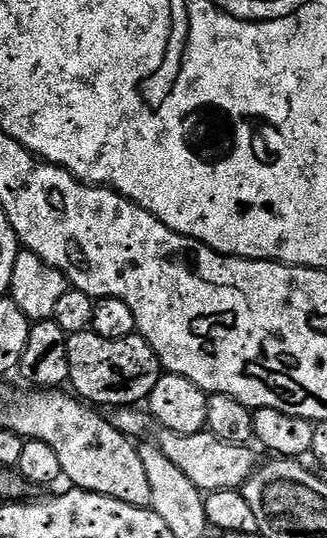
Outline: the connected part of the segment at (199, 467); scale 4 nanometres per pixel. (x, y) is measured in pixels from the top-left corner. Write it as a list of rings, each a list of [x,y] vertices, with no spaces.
[[[168,429],[158,430],[157,444],[165,455],[169,455],[174,465],[185,474],[188,479],[204,494],[216,493],[222,489],[239,489],[251,478],[257,468],[254,448],[246,445],[234,445],[233,443],[221,443],[213,434],[206,431],[193,435],[181,435]]]

